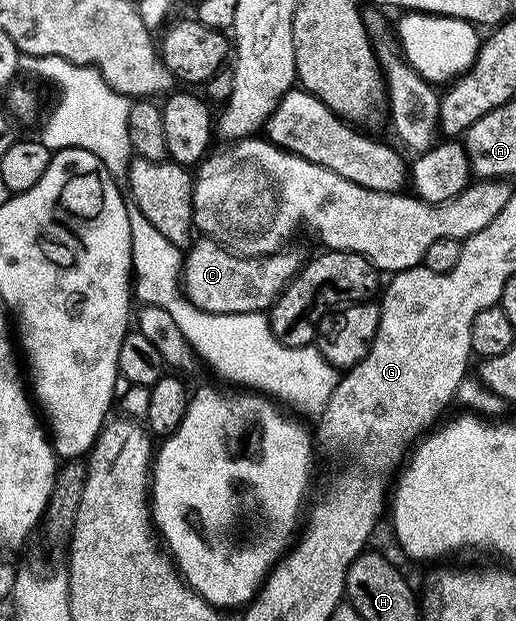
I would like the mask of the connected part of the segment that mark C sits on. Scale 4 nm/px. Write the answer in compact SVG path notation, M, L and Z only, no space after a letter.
M196 238L186 248L181 264L182 294L186 302L192 303L204 315L266 312L301 266L298 253L291 250L276 251L259 259L247 259L243 255L232 255L225 251L221 244L212 239Z

